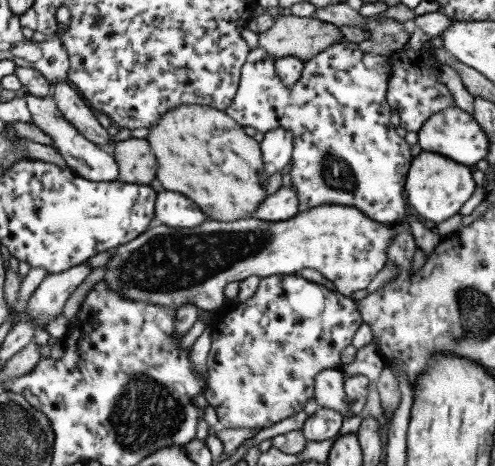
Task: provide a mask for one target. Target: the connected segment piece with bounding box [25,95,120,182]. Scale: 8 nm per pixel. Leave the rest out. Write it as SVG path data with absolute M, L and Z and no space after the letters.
M35 95L25 97L28 109L32 113L32 123L42 129L42 132L52 136L54 139L54 149L62 154L66 164L76 175L92 180L92 182L110 182L118 179L118 164L113 157L111 150L99 147L94 142L90 142L85 136L82 136L74 124L66 120L62 116L62 112L58 110L58 104L52 95L40 98Z

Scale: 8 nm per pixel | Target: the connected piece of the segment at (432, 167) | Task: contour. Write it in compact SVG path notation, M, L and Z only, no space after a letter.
M422 151L410 163L405 180L406 198L422 218L439 224L460 212L460 208L474 194L477 181L478 176L473 173L471 167L454 162L442 154Z

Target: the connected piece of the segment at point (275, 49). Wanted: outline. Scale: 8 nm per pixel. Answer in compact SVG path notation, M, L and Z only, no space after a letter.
M293 15L280 16L270 29L262 31L262 33L258 32L258 34L258 46L264 48L268 54L271 54L276 59L292 55L303 61L310 60L314 55L326 50L336 41L346 39L346 36L340 32L338 27L318 21L314 16L310 18L300 18L300 16Z

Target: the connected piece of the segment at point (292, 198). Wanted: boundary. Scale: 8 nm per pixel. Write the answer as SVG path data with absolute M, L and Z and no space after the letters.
M281 186L274 194L267 196L254 211L253 218L263 222L279 222L294 218L298 210L296 188Z

